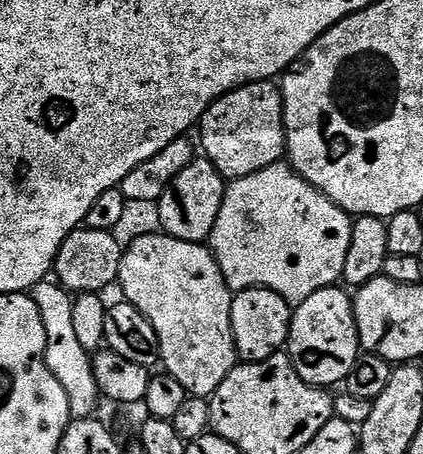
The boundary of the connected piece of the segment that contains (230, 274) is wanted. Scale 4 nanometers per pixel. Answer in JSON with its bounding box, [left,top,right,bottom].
[209,161,352,307]

